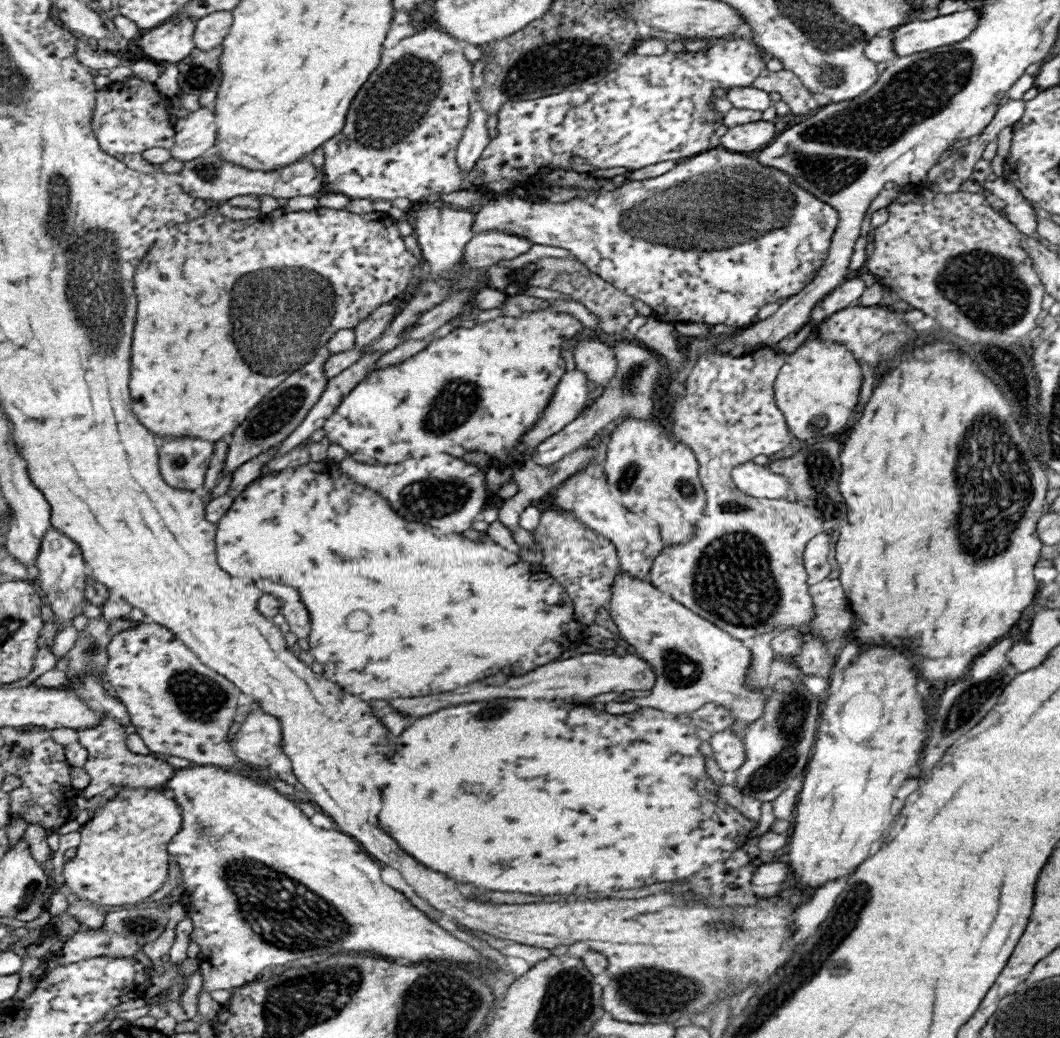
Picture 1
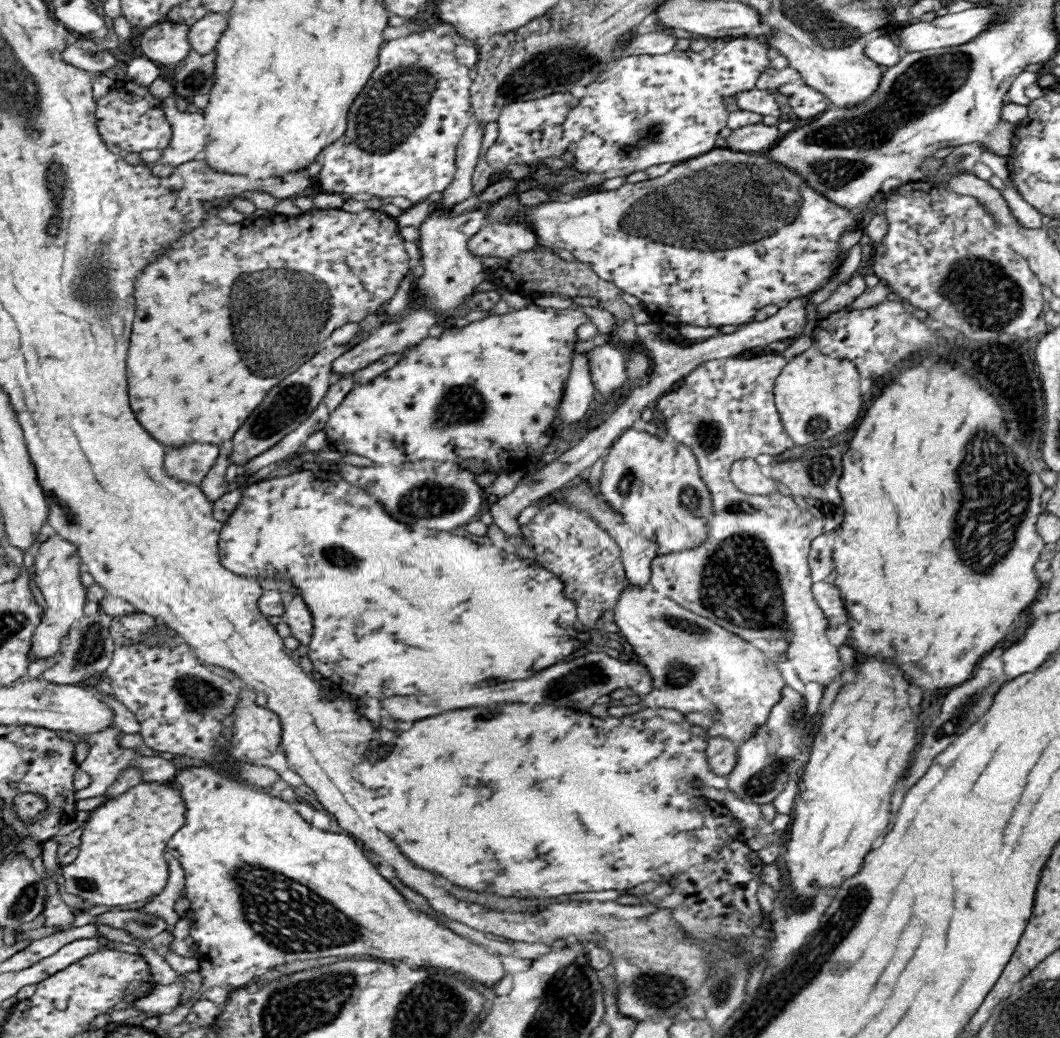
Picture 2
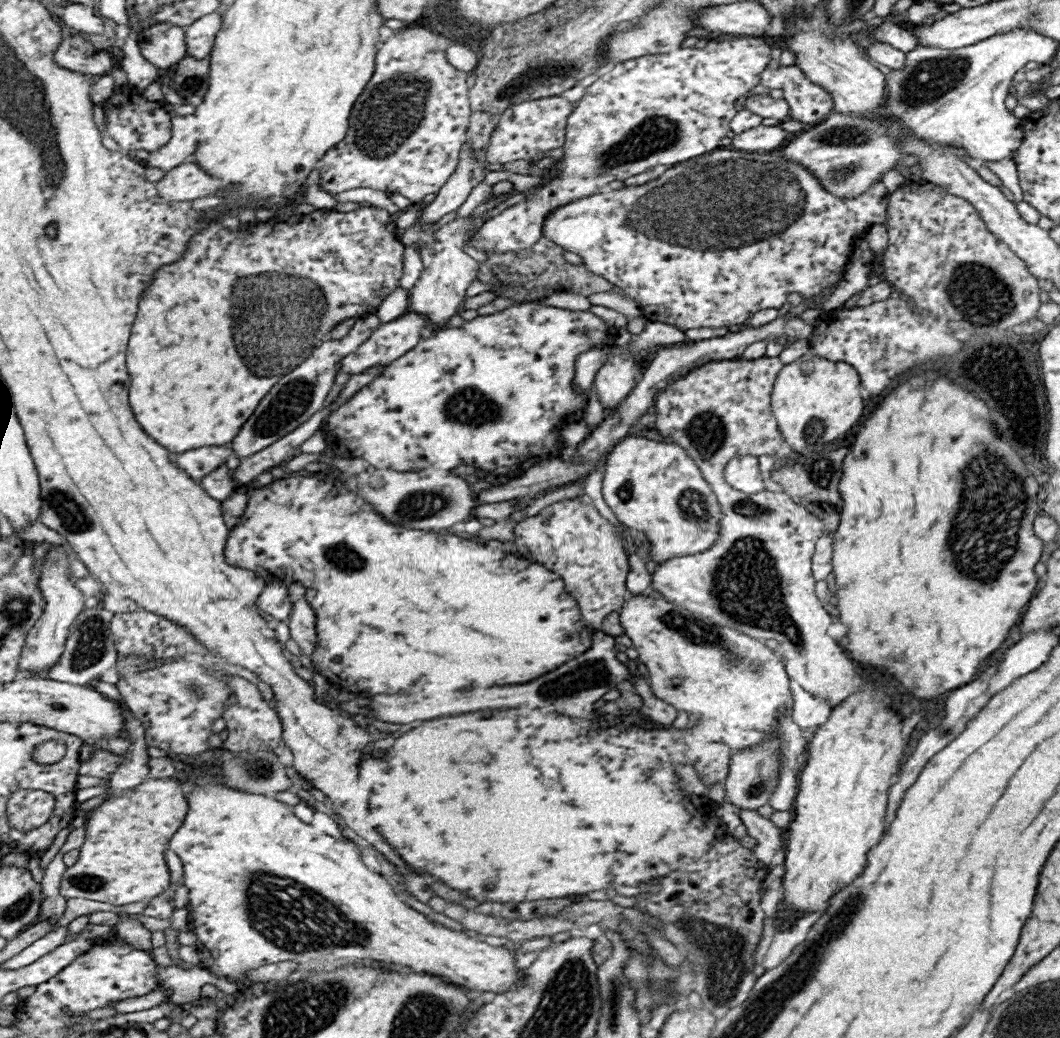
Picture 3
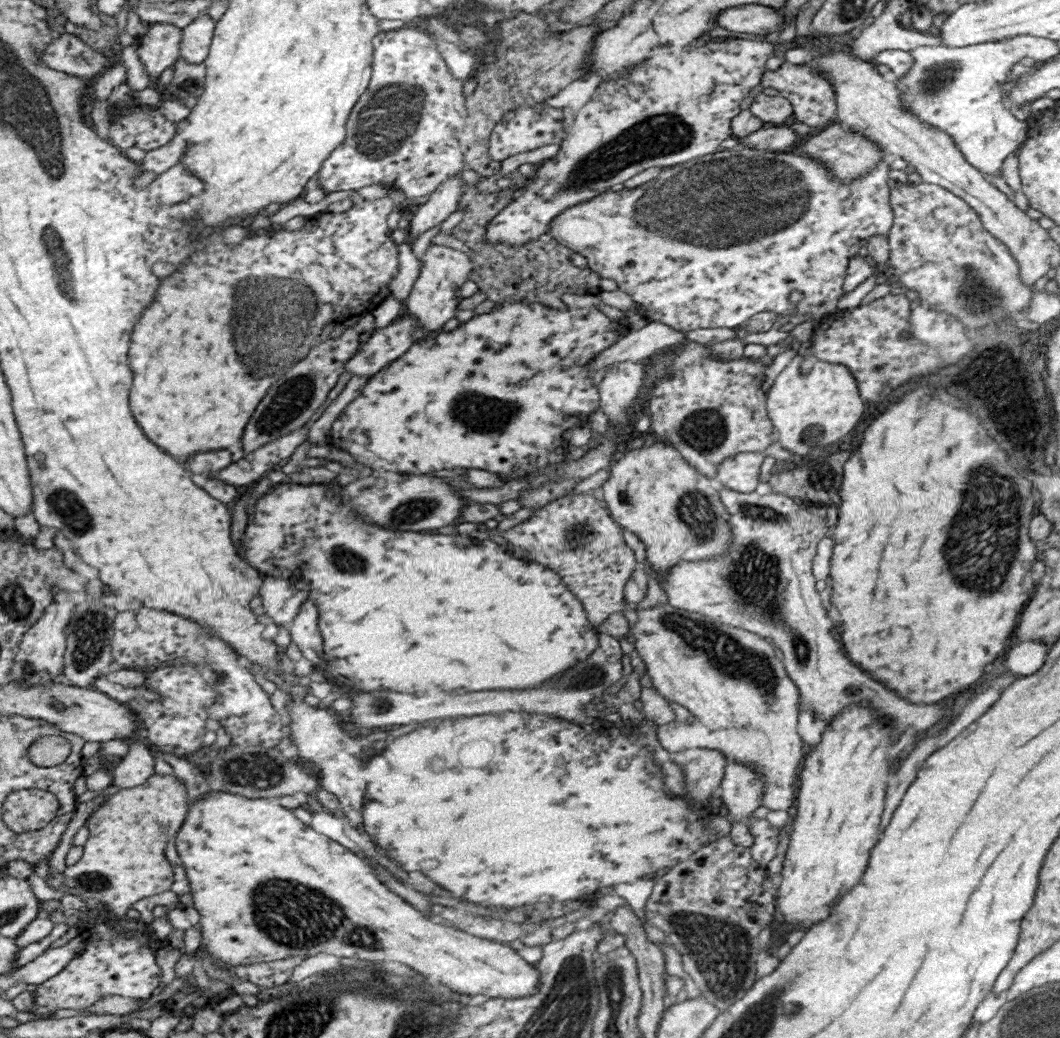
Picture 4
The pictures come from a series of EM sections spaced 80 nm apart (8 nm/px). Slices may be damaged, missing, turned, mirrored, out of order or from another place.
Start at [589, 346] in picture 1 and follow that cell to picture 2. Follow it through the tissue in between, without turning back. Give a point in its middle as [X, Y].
[608, 371]

